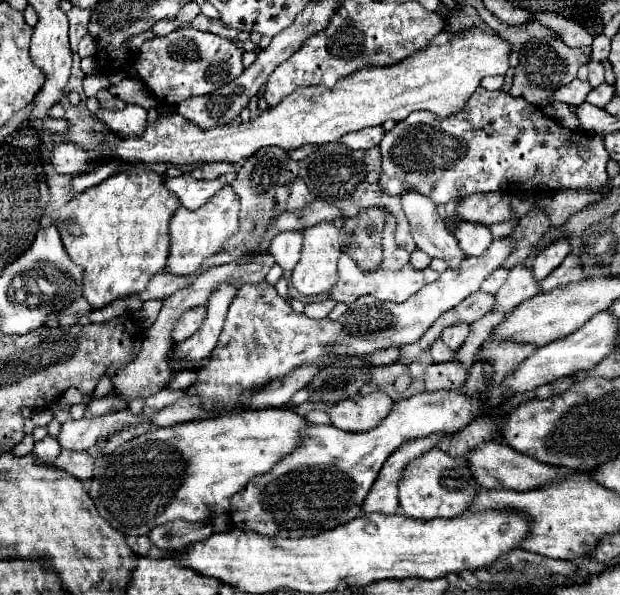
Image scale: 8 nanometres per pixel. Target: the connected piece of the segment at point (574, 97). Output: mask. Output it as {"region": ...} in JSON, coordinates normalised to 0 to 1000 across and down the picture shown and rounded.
{"region":[[[924,133],[921,139],[902,146],[892,160],[895,160],[895,170],[908,170],[915,176],[937,176],[937,173],[944,173],[944,163],[950,153],[953,153],[950,136]]]}

